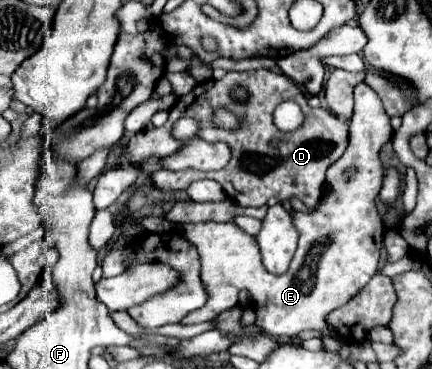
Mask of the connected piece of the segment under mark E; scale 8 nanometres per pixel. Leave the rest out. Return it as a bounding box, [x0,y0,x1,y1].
[180,83,390,353]

